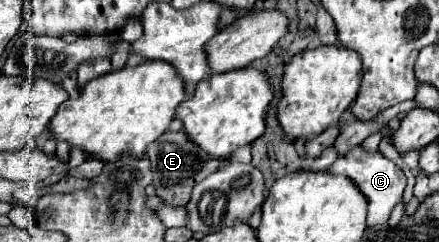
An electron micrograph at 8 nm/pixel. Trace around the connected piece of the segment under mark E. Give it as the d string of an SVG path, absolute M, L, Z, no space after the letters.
M166 131L154 143L148 145L146 155L150 159L150 171L152 171L154 191L162 199L162 203L170 205L170 207L182 207L182 205L186 205L190 201L190 191L192 191L194 183L202 181L210 173L218 171L220 165L222 165L222 161L212 159L196 143L192 143L186 137L184 131L178 131L178 133Z

